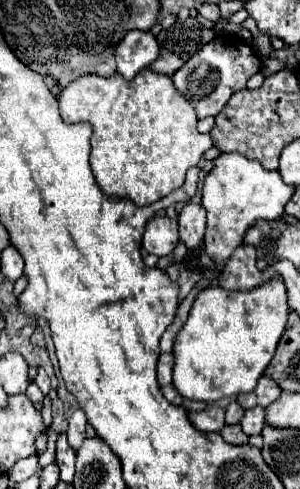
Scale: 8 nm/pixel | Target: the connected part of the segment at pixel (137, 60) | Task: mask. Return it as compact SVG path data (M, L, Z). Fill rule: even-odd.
M130 30L116 48L118 74L132 80L142 68L148 68L158 58L158 42L150 32Z

